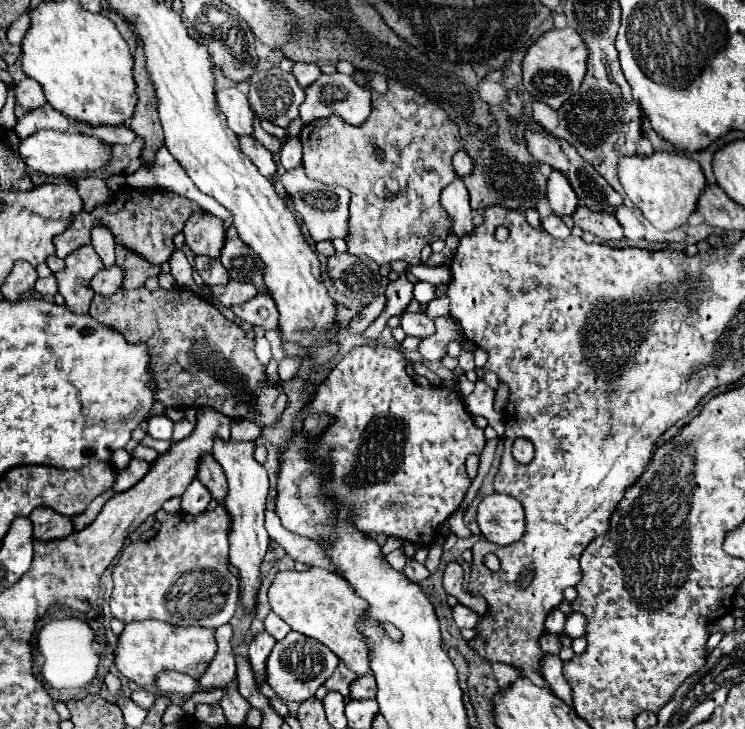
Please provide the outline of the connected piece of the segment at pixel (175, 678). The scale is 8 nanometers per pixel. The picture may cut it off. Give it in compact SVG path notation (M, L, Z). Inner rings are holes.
M177 671L159 673L157 679L155 679L155 687L161 693L175 693L175 695L185 695L185 697L193 695L195 691L201 691L199 683L193 677L177 673Z

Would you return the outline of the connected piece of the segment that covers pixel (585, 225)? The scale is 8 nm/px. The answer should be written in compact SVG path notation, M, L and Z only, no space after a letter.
M579 207L577 213L573 213L573 223L581 227L583 231L589 231L601 239L621 239L623 237L623 229L619 221L609 213L593 213L591 209Z

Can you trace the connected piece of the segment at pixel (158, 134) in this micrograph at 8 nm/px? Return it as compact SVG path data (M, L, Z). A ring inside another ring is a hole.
M137 39L135 45L135 81L137 81L137 109L135 115L129 123L129 127L133 129L135 135L145 139L145 149L143 149L143 163L151 163L157 149L163 145L163 129L159 123L159 115L157 115L157 95L155 95L155 87L147 77L149 73L145 71L145 51L143 51L143 43Z

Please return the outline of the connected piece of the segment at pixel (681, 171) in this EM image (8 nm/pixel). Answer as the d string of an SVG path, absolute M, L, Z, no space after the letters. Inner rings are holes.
M657 151L651 157L625 157L619 165L619 181L627 197L639 207L645 219L659 231L673 231L687 223L689 215L697 209L697 199L705 191L705 175L697 161L685 155L671 155Z

